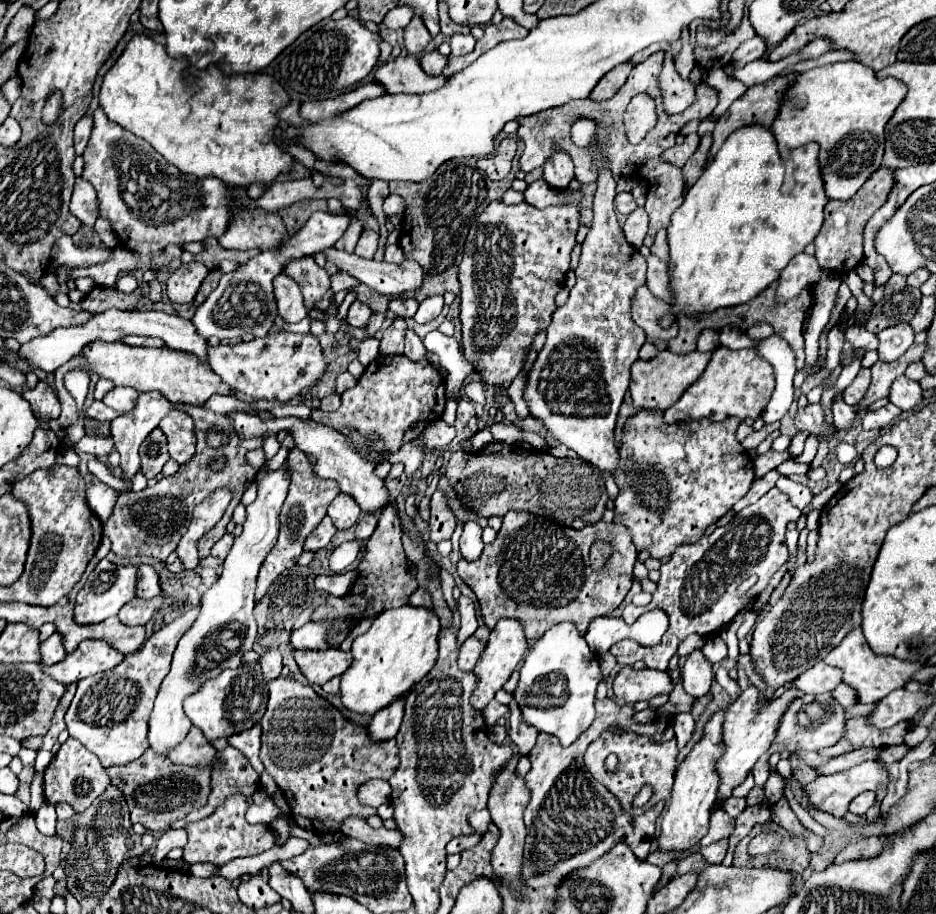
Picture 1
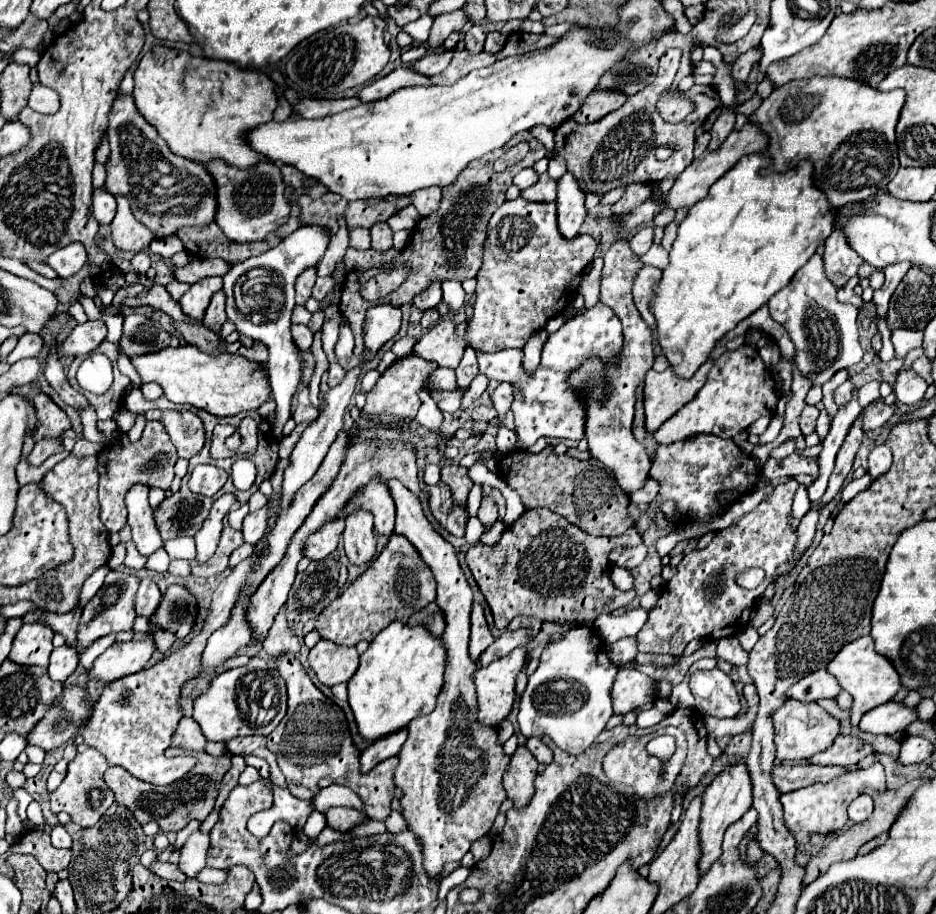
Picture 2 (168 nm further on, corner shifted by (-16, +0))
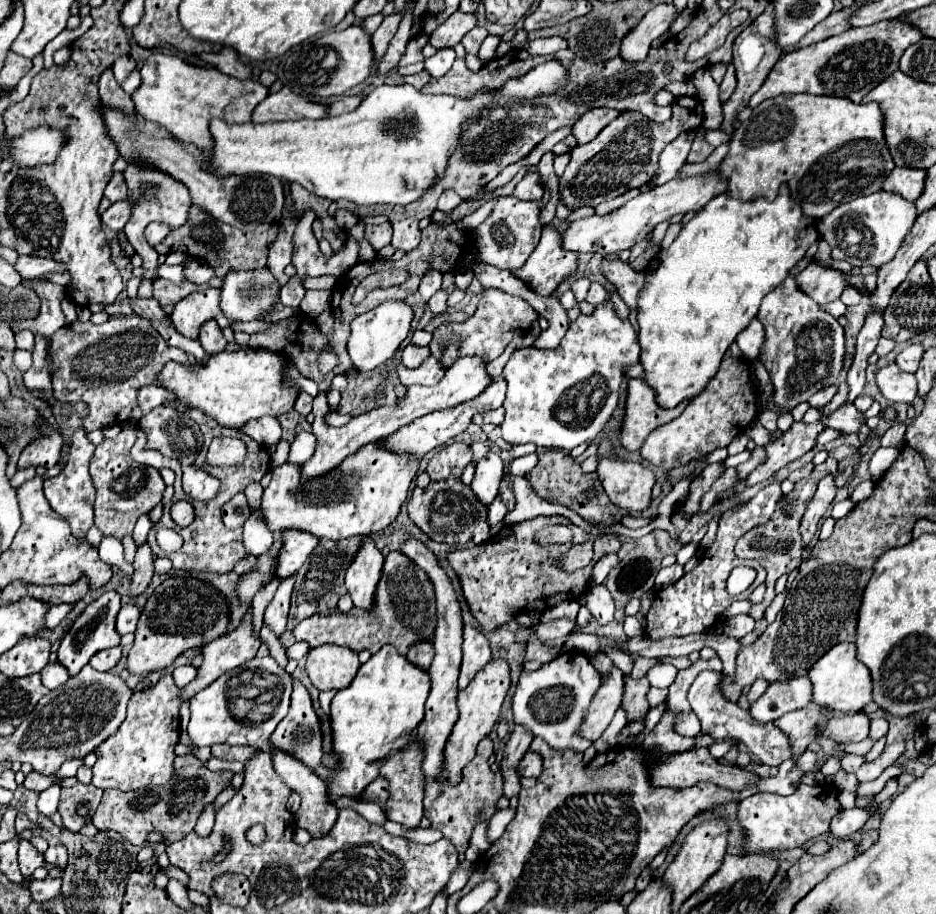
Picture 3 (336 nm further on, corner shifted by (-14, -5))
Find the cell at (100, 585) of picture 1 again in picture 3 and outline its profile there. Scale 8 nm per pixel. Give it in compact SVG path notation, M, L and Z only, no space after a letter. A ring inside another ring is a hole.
M108 590L98 600L88 604L86 610L76 618L76 622L72 624L72 628L68 630L68 634L64 636L64 640L62 640L60 648L58 648L58 660L68 668L70 676L78 674L98 650L104 650L104 648L120 644L122 636L118 634L118 630L114 626L114 618L118 616L120 608L122 608L120 594L116 590Z

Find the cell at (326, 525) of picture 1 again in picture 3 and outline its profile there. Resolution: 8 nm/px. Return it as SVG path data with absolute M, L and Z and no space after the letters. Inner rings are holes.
M290 530L284 536L284 546L278 556L276 576L278 578L294 576L304 566L304 562L308 560L308 556L314 552L314 548L318 544L320 544L320 540L314 538L312 534L306 534L302 530Z

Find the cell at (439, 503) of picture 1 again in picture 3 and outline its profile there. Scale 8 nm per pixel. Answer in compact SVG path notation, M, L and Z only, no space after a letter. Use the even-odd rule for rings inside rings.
M454 442L440 450L428 464L426 472L432 480L444 480L444 478L460 478L468 462L472 460L472 450L464 442Z

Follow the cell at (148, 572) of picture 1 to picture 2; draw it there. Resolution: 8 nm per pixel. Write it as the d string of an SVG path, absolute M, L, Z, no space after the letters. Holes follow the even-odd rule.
M144 577L140 581L140 587L138 587L138 593L134 597L134 611L136 615L140 617L150 617L154 611L156 611L156 605L160 603L160 597L162 593L158 591L156 583L148 577Z

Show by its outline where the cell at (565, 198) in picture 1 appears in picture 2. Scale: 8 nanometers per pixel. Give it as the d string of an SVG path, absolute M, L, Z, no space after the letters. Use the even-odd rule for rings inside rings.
M542 173L538 181L520 193L526 201L556 201L556 179Z

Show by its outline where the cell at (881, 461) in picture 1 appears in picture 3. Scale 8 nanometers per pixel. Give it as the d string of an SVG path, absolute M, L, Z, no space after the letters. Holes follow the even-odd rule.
M894 446L894 448L878 448L872 456L870 456L870 462L868 462L868 472L870 472L870 476L872 476L872 482L878 482L882 476L884 476L884 472L892 466L892 462L896 460L896 456L898 456L898 452L900 452L900 446Z

